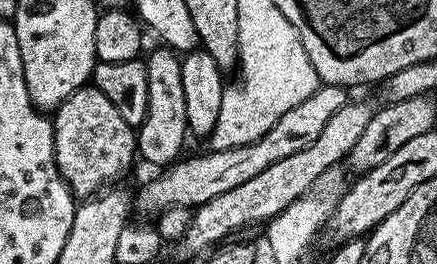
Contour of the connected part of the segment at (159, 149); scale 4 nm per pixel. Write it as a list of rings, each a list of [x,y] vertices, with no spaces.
[[[159,45],[150,55],[145,55],[148,76],[148,116],[136,130],[136,154],[154,168],[165,168],[181,159],[182,145],[188,139],[188,112],[184,112],[184,84],[180,80],[182,58],[169,46]]]

